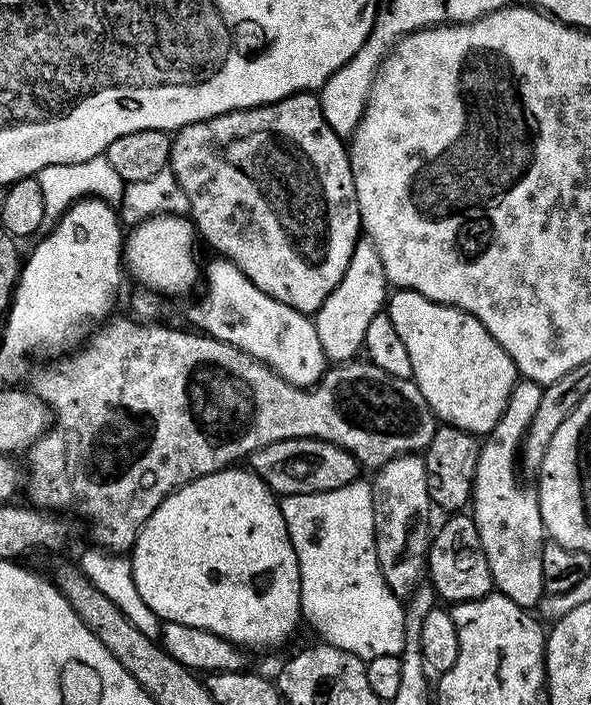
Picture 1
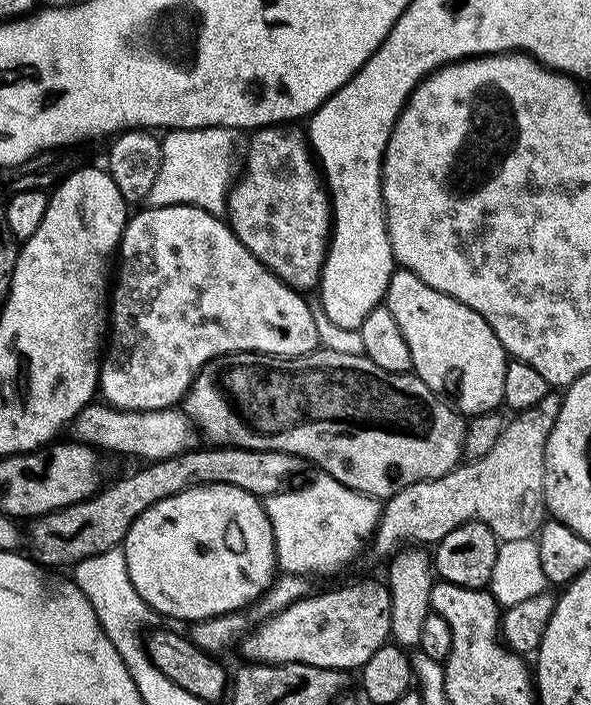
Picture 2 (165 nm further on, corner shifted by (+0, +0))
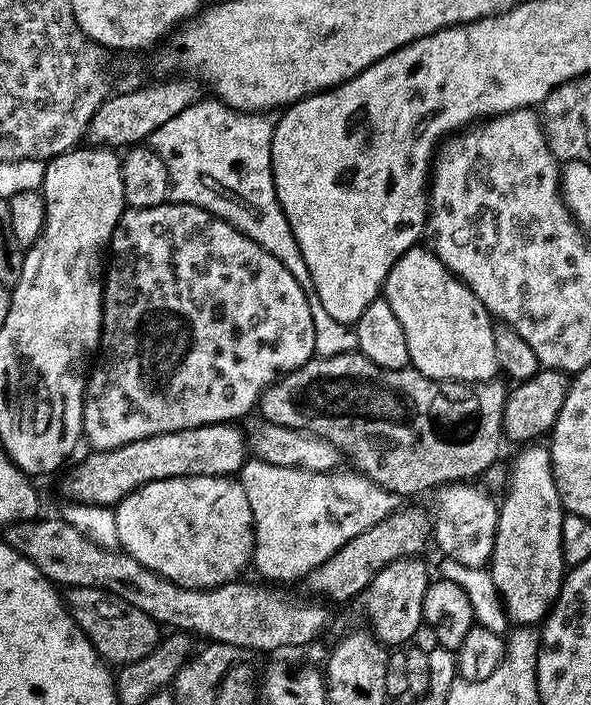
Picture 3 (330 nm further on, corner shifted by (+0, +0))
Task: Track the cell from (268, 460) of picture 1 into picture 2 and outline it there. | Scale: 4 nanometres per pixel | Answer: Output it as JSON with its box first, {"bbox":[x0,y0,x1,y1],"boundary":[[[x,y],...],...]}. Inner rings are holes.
{"bbox":[26,446,306,569],"boundary":[[[199,446],[174,454],[173,457],[153,460],[145,463],[142,467],[145,468],[140,468],[137,472],[122,477],[117,484],[112,484],[109,488],[101,487],[89,500],[83,500],[74,506],[66,506],[62,510],[51,512],[45,516],[35,517],[31,521],[32,529],[27,529],[26,532],[27,547],[32,547],[31,555],[49,569],[71,569],[78,562],[82,562],[94,554],[102,554],[111,548],[120,548],[132,523],[143,512],[150,510],[150,506],[154,506],[166,498],[174,498],[174,494],[182,494],[191,488],[201,488],[211,484],[225,484],[226,486],[238,486],[238,490],[246,490],[255,496],[267,498],[279,492],[289,491],[296,482],[292,480],[298,479],[303,474],[306,461],[302,456],[271,452],[270,450],[250,450],[231,446]]]}

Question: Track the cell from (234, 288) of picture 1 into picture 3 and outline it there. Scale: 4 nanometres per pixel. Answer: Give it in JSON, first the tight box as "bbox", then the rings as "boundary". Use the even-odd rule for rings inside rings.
{"bbox":[83,202,316,452],"boundary":[[[169,202],[162,206],[154,206],[153,208],[128,208],[122,215],[118,226],[112,235],[112,243],[110,245],[110,259],[106,264],[104,273],[104,329],[100,331],[100,347],[98,355],[95,357],[94,363],[91,365],[90,371],[86,377],[86,395],[84,398],[84,434],[83,439],[92,443],[91,447],[97,452],[109,452],[120,446],[126,446],[130,442],[138,442],[150,438],[154,434],[170,434],[174,430],[186,430],[194,426],[202,426],[203,424],[227,424],[229,422],[239,421],[239,416],[247,417],[248,411],[253,411],[254,404],[248,400],[236,400],[236,396],[252,396],[259,397],[260,393],[268,387],[269,384],[280,379],[285,372],[292,372],[298,366],[302,366],[307,360],[313,359],[316,347],[314,346],[314,318],[310,318],[310,306],[306,302],[306,294],[302,294],[302,286],[298,286],[298,282],[294,278],[294,274],[290,274],[290,270],[286,270],[286,266],[282,266],[282,262],[278,262],[278,258],[274,258],[274,254],[270,254],[266,250],[262,250],[262,246],[258,246],[258,242],[254,242],[246,234],[242,234],[234,227],[233,224],[227,224],[222,218],[213,216],[212,213],[199,208],[193,204],[177,204]]]}

